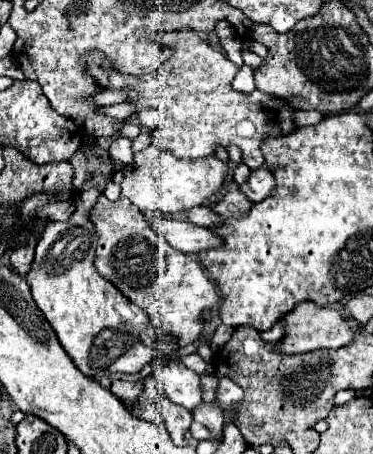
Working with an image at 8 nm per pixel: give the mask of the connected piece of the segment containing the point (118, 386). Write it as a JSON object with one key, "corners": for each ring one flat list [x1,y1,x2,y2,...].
{"corners":[[123,379,113,381,111,387,109,387,109,391,111,391,117,399,121,399,125,405,131,403,131,401,135,401,137,395,141,393,141,389,143,389,143,381,123,381]]}

